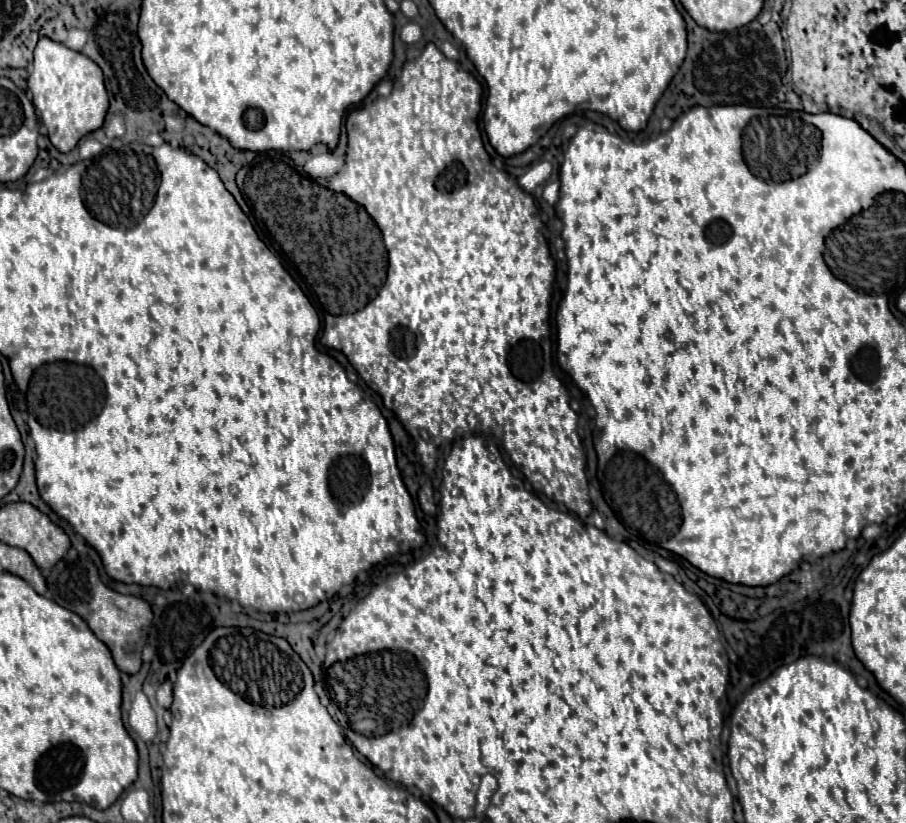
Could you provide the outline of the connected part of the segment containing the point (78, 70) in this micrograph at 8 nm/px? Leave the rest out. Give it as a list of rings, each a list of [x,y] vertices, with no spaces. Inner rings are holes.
[[[47,37],[39,39],[27,88],[32,93],[33,105],[43,119],[43,125],[47,127],[49,141],[61,153],[69,153],[87,133],[93,133],[103,125],[109,107],[103,73],[89,57],[63,43],[55,43]]]

